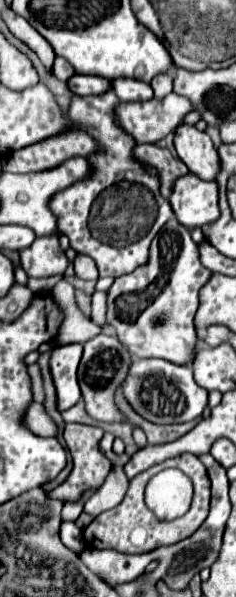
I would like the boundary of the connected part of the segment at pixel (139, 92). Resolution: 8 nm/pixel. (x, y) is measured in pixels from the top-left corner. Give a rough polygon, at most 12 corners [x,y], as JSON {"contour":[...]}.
{"contour":[[118,77],[110,89],[120,101],[150,99],[152,87],[130,77]]}

